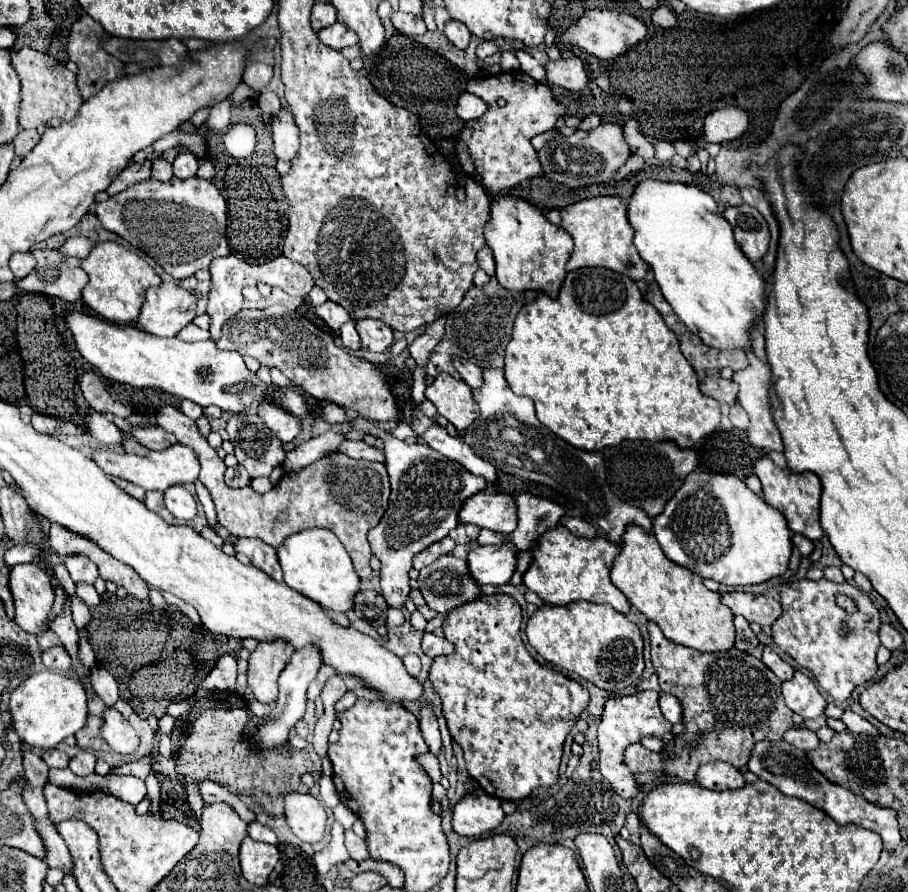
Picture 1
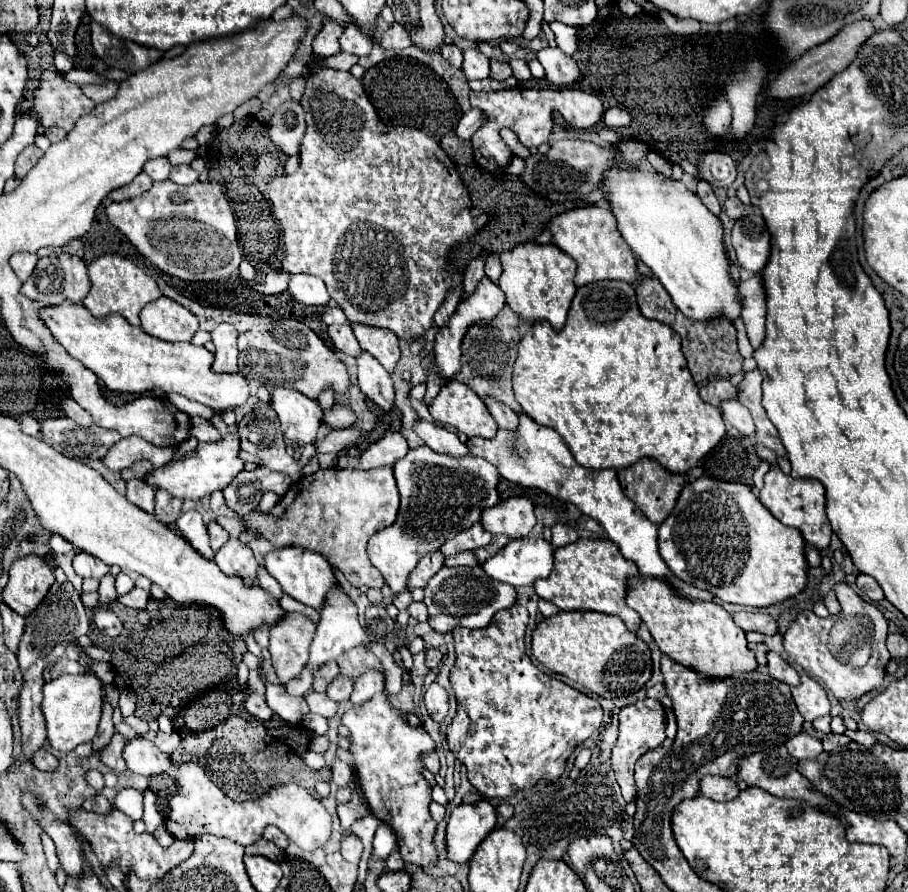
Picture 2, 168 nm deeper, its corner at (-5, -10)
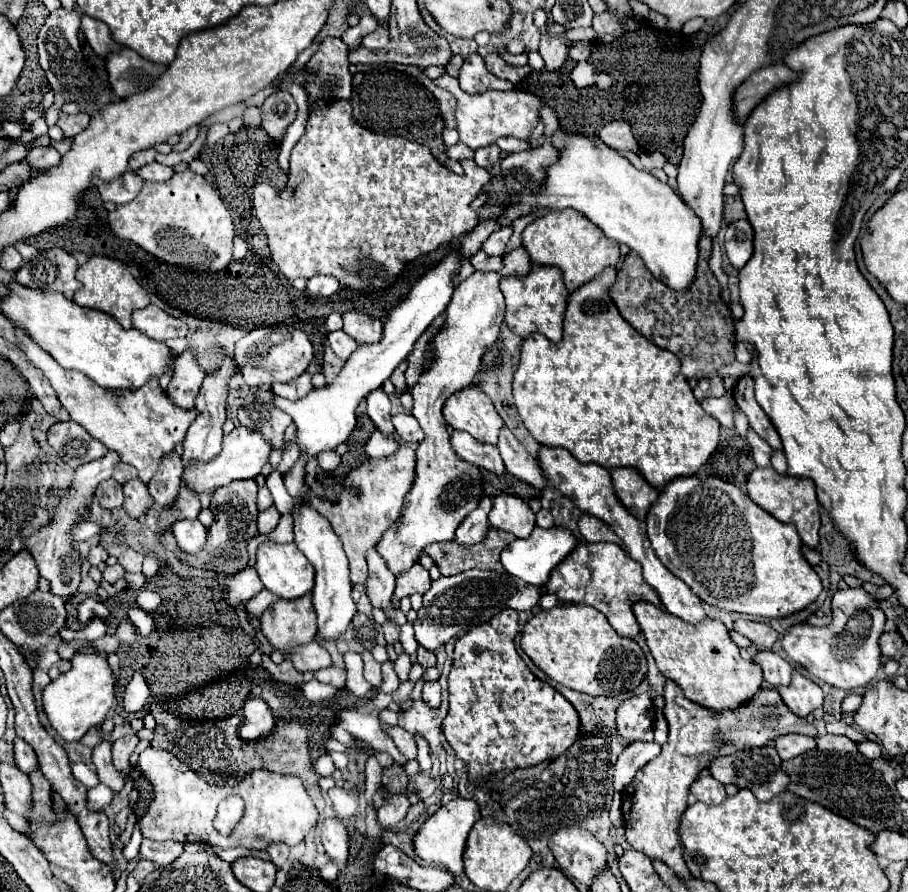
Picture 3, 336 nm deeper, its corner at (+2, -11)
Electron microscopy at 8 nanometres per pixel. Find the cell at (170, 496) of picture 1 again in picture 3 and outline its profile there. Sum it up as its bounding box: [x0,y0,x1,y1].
[172,520,208,554]

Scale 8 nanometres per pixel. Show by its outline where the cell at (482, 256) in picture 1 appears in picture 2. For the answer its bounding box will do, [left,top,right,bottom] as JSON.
[485,253,503,281]

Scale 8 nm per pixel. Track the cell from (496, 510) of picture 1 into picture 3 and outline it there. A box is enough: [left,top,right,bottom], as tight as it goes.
[488,494,536,538]

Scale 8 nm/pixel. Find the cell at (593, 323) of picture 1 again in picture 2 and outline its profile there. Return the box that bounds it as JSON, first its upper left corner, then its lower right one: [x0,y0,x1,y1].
[513,281,725,473]

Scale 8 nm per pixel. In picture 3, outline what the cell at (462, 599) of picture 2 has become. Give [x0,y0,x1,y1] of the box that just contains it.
[414,570,540,650]

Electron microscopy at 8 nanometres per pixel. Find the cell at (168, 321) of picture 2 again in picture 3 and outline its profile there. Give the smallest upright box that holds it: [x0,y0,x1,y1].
[132,304,188,342]

